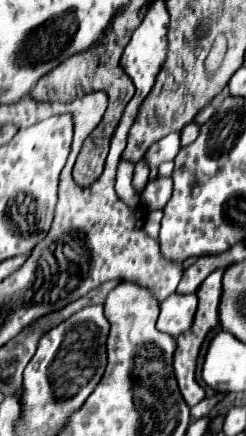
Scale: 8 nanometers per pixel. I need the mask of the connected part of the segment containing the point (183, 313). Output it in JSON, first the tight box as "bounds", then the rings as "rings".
{"bounds":[157,292,197,338],"rings":[[[173,292],[159,306],[161,306],[161,314],[157,320],[157,328],[175,338],[181,332],[185,332],[185,328],[191,326],[193,314],[197,308],[197,296]]]}

